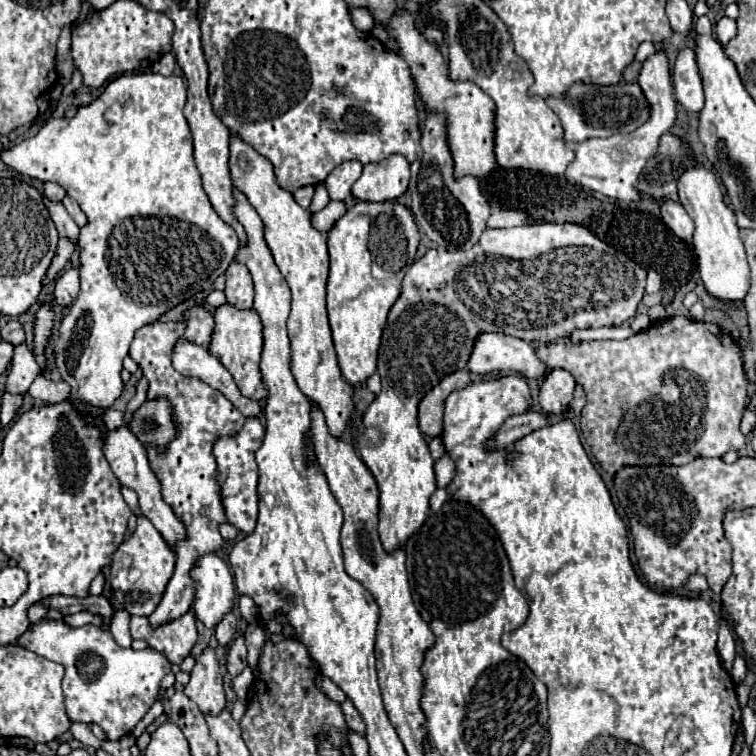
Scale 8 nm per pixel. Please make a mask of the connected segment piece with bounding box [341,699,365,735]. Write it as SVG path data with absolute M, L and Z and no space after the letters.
M345 699L345 701L341 703L341 709L343 709L343 715L345 715L347 727L349 727L349 729L357 729L357 733L363 735L363 733L365 733L365 723L363 723L359 711L355 709L355 705L353 705L349 699Z

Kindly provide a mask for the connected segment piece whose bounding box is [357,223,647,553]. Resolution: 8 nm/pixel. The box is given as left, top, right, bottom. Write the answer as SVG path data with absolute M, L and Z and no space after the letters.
M541 223L541 225L523 225L523 227L511 227L511 229L485 229L481 239L477 241L477 245L473 245L469 251L431 249L431 251L425 253L425 257L421 257L419 261L413 263L413 267L407 271L407 275L401 283L401 295L389 311L387 325L385 325L383 337L381 337L377 371L381 375L383 389L375 397L375 401L367 407L367 411L363 415L363 427L359 427L359 435L357 435L361 459L367 463L367 467L371 469L371 473L373 473L373 477L379 485L379 537L381 537L381 543L387 549L387 553L401 549L405 545L405 541L427 521L429 511L431 511L429 497L437 489L435 473L433 473L433 459L429 455L427 441L421 435L419 425L417 425L417 405L419 405L421 397L425 397L425 393L433 385L437 385L437 381L441 381L441 377L445 377L445 375L449 375L457 369L463 369L467 365L469 353L473 351L473 341L477 339L477 333L497 331L497 333L519 337L519 339L529 341L529 343L551 343L555 339L565 339L573 329L589 329L589 327L597 329L597 327L605 327L605 325L607 327L621 325L623 321L629 321L635 315L637 305L641 303L641 297L643 297L645 279L647 279L647 271L641 265L637 265L629 255L625 255L625 253L613 249L611 245L607 245L587 225L579 225L579 223Z

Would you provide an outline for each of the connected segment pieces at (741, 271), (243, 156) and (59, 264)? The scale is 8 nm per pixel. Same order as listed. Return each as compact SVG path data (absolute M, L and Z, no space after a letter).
M695 157L685 159L685 171L677 181L679 203L685 207L687 215L695 223L693 247L699 255L699 271L705 283L705 289L719 299L725 299L735 305L743 305L745 293L749 289L749 265L745 257L743 243L739 239L739 227L733 209L723 201L723 191L715 173L703 167Z
M237 135L229 137L229 151L231 151L229 169L233 185L247 197L247 201L255 207L255 211L263 219L267 245L293 293L291 313L287 319L293 375L297 379L299 389L307 395L307 399L319 403L319 407L323 409L329 433L339 437L345 431L347 421L353 413L353 387L341 377L327 321L327 307L325 307L325 283L329 273L327 237L311 225L311 213L295 201L293 193L279 187L273 163L267 157L257 153Z
M61 237L61 239L59 239L59 245L57 245L57 251L55 251L55 257L53 257L53 261L51 261L51 265L49 265L49 269L47 269L45 277L43 277L43 285L55 281L55 279L61 275L61 271L65 269L67 261L69 261L71 255L73 255L73 251L75 251L75 245L73 245L71 241L65 241L65 239Z

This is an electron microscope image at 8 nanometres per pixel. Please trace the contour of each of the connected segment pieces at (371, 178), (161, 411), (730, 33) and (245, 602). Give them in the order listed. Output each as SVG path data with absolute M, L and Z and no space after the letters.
M389 155L375 165L367 163L351 193L359 201L393 201L407 191L409 177L409 161L401 155Z
M165 397L143 401L143 405L131 415L127 427L143 445L159 449L165 449L177 437L173 409Z
M721 17L715 25L715 33L717 33L717 39L721 45L727 45L735 35L737 35L737 25L733 19L729 17Z
M241 595L241 597L239 597L239 611L241 611L241 617L243 617L245 621L249 621L249 623L253 623L253 621L257 619L257 615L259 615L257 605L255 605L253 599L247 597L247 595Z

